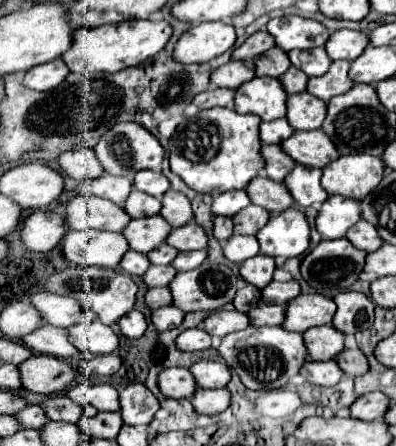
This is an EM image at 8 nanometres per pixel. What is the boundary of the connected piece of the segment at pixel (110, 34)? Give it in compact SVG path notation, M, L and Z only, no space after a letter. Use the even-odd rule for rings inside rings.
M120 22L120 24L102 24L96 28L80 28L74 32L72 46L62 54L62 60L70 68L70 72L92 74L92 72L118 72L130 66L136 66L150 56L158 54L164 44L170 40L172 28L168 22Z

